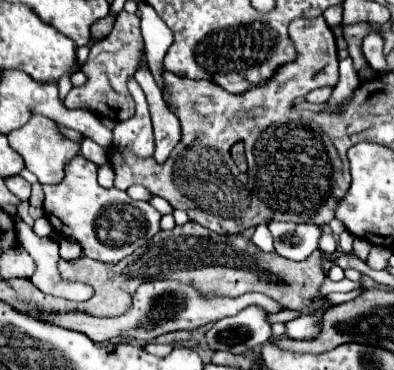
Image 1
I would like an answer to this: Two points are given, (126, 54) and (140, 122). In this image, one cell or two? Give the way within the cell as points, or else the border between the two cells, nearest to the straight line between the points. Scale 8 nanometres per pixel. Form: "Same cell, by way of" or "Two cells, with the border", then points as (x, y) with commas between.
Two cells, with the border (115, 121), (127, 120), (128, 118), (131, 118), (134, 115), (135, 101), (133, 100), (133, 97), (127, 88), (127, 79), (133, 76)

